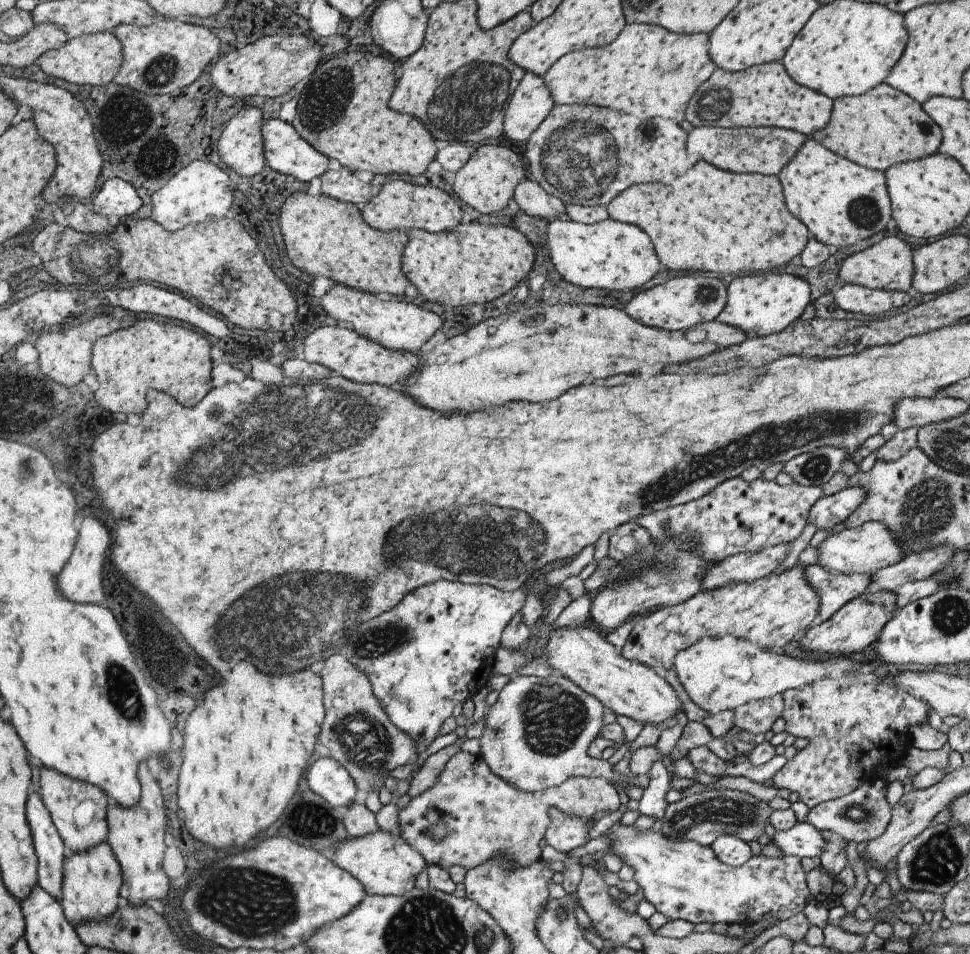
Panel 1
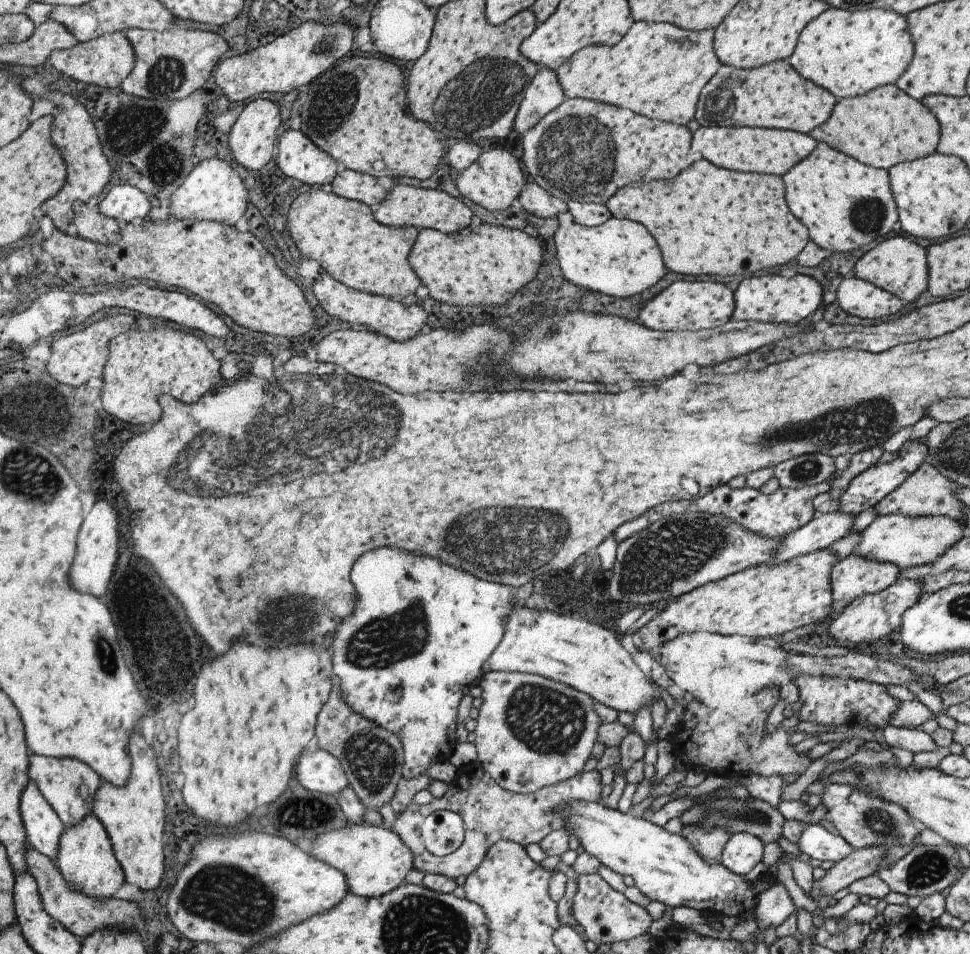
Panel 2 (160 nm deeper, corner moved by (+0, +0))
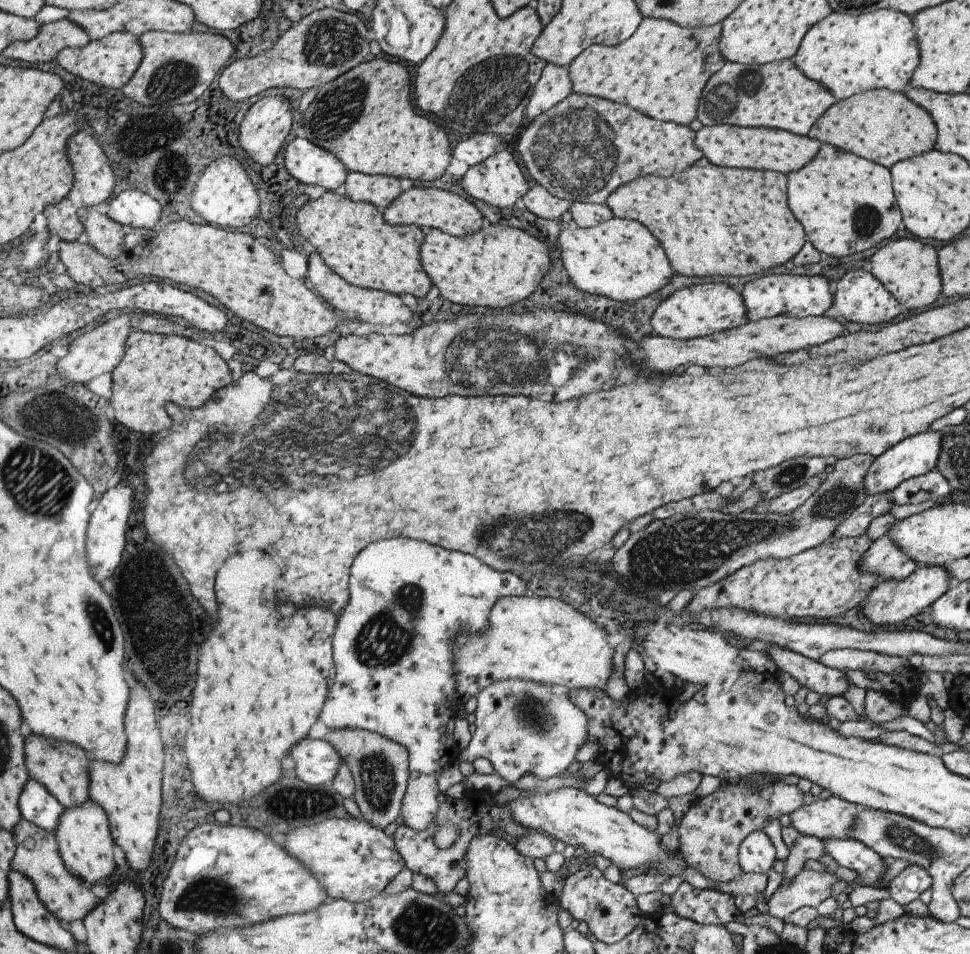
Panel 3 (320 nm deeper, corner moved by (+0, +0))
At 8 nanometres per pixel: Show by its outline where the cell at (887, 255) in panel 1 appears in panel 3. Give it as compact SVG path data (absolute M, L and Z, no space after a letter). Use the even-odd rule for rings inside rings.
M889 240L885 246L871 255L865 268L895 297L904 311L921 310L933 304L939 296L941 281L936 251L927 244L921 244L919 240Z

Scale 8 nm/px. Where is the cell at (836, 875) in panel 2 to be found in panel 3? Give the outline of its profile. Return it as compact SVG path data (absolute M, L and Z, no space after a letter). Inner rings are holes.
M801 869L785 886L779 886L767 900L767 913L773 918L785 920L791 912L809 906L816 908L823 900L829 898L830 890L837 878L823 870L813 872Z

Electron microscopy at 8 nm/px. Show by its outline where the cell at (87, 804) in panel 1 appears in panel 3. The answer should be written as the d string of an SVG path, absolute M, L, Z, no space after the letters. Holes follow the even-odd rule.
M33 732L26 733L26 763L31 777L42 782L66 806L66 810L90 798L90 764L86 750L67 741L57 742Z

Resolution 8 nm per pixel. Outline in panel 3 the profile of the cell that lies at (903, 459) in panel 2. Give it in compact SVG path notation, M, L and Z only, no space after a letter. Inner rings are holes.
M927 430L901 440L901 442L891 446L889 450L883 452L880 456L875 457L873 463L867 468L867 472L863 474L865 496L875 496L875 494L881 494L881 492L890 492L901 482L934 469L937 456L939 456L939 444L941 444L941 432Z

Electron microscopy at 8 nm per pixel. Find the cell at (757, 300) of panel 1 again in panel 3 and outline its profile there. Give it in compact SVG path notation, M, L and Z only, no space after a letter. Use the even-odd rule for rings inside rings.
M765 275L745 283L740 295L743 306L745 306L746 321L756 321L779 315L791 318L819 316L832 304L829 284L820 275Z

